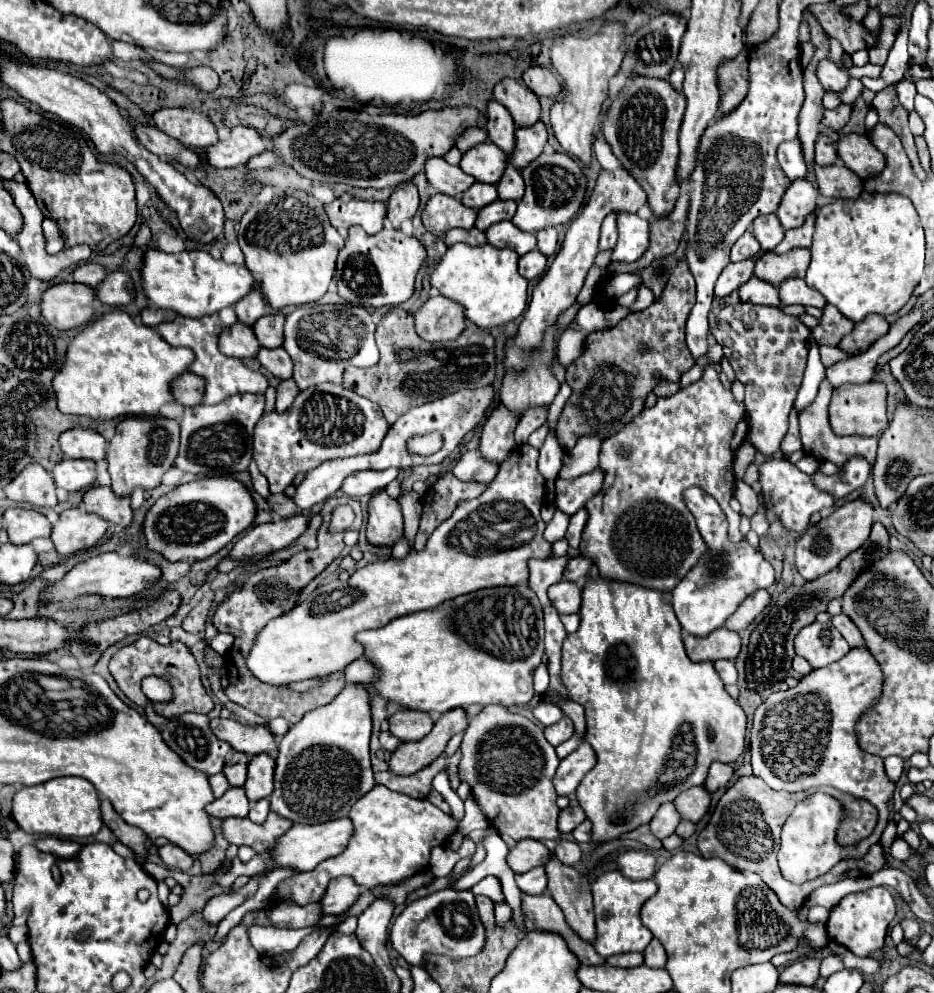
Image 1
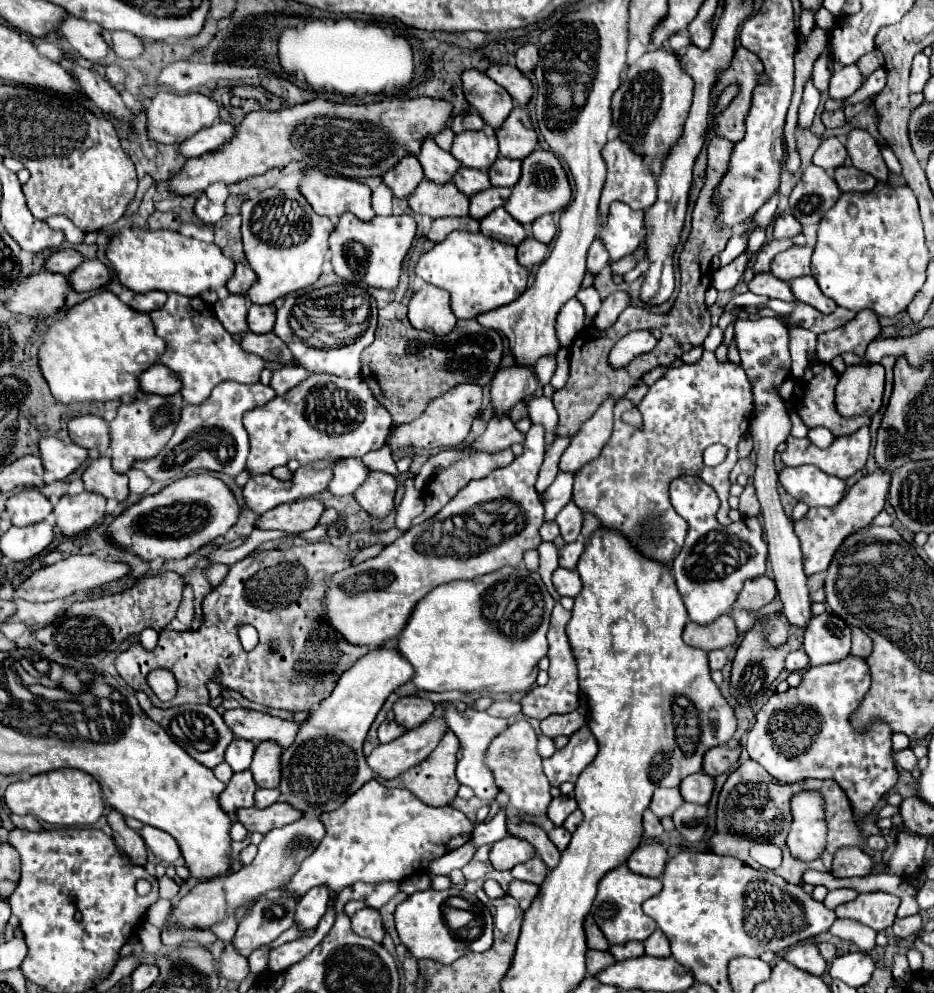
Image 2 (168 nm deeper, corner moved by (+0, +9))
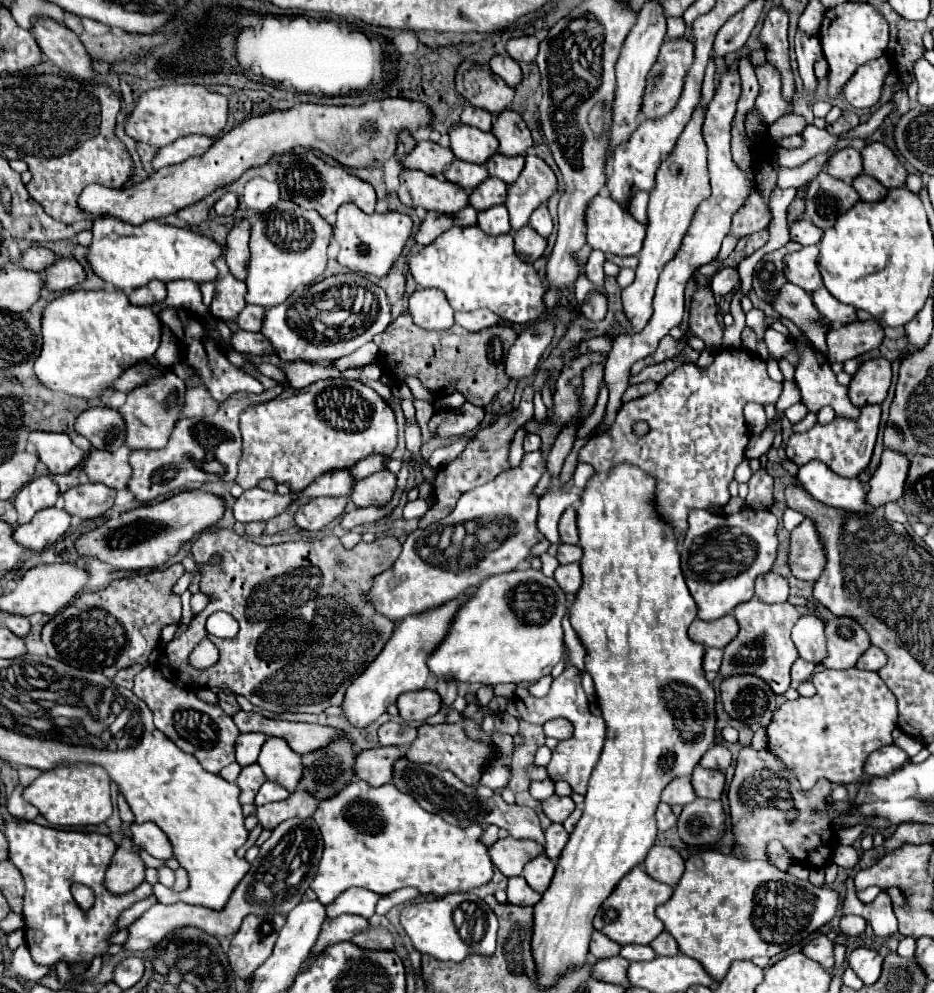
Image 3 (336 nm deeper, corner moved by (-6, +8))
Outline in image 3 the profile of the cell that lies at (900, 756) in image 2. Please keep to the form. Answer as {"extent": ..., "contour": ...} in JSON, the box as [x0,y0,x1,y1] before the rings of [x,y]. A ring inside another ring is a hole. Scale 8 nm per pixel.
{"extent":[864,744,908,776],"contour":[[[890,744],[890,746],[882,746],[870,754],[870,758],[866,760],[864,772],[868,776],[888,776],[894,770],[898,770],[900,766],[904,766],[906,762],[908,762],[906,752],[900,750],[898,746]]]}

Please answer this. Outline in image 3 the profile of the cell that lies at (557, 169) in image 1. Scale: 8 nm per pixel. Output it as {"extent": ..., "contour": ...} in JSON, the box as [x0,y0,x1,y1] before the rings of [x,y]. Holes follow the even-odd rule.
{"extent":[504,156,558,232],"contour":[[[526,156],[526,164],[518,182],[508,186],[508,198],[504,206],[510,214],[512,232],[528,224],[530,214],[542,202],[546,202],[558,188],[556,176],[550,166],[538,156]]]}

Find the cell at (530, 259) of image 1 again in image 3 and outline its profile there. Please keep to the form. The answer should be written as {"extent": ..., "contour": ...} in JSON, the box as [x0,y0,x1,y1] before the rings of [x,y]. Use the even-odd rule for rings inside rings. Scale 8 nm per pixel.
{"extent":[514,226,546,262],"contour":[[[524,226],[514,234],[514,244],[516,244],[516,252],[526,262],[538,260],[546,250],[546,240],[542,236],[538,236],[530,226]]]}

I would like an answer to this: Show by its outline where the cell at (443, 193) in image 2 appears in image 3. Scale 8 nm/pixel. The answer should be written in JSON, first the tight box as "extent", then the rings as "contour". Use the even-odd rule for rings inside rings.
{"extent":[398,170,468,214],"contour":[[[422,170],[400,172],[398,198],[410,208],[438,210],[442,214],[454,214],[468,204],[468,194],[462,186],[440,176],[428,176]]]}

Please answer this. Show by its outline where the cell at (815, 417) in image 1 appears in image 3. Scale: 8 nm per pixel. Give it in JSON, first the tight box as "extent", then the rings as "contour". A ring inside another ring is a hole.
{"extent":[794,348,860,418],"contour":[[[800,348],[794,382],[800,388],[802,402],[810,412],[818,412],[828,404],[838,416],[858,418],[860,410],[850,402],[848,388],[836,382],[836,374],[832,372],[828,358],[816,348]]]}

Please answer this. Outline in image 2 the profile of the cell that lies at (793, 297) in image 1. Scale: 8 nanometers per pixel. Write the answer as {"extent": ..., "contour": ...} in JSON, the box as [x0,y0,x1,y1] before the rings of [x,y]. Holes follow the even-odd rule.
{"extent":[790,277,836,313],"contour":[[[796,277],[790,283],[790,289],[792,289],[792,293],[794,293],[794,297],[798,301],[808,303],[808,305],[816,307],[822,313],[832,313],[834,307],[836,307],[836,303],[820,291],[820,287],[816,285],[814,277]]]}

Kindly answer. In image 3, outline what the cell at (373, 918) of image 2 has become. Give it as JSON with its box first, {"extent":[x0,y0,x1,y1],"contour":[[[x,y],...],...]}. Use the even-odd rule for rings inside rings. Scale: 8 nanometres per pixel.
{"extent":[308,914,368,966],"contour":[[[342,914],[342,916],[336,916],[336,918],[326,918],[324,926],[322,926],[322,934],[318,936],[318,942],[312,946],[310,950],[310,956],[308,956],[308,966],[314,964],[314,958],[326,948],[326,946],[332,946],[332,944],[338,944],[338,942],[344,942],[344,940],[350,940],[354,934],[366,930],[368,926],[368,920],[362,918],[362,916],[350,916],[350,914]]]}

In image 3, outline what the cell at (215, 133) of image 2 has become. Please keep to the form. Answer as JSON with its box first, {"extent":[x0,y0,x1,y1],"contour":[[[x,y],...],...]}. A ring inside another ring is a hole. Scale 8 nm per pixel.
{"extent":[152,134,214,170],"contour":[[[198,134],[182,136],[170,146],[164,146],[156,152],[156,156],[152,158],[152,168],[160,170],[164,166],[180,164],[192,156],[202,156],[212,146],[212,142],[214,138],[208,138],[208,136],[198,136]]]}

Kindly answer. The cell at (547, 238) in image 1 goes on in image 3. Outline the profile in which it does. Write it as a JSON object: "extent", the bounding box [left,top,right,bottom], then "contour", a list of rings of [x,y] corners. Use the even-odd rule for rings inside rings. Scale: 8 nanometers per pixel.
{"extent":[530,204,552,238],"contour":[[[542,204],[542,206],[538,206],[538,208],[534,210],[534,214],[530,216],[530,226],[532,226],[540,236],[544,236],[544,238],[550,236],[550,232],[552,232],[552,218],[550,218],[550,214],[548,214],[546,204]]]}

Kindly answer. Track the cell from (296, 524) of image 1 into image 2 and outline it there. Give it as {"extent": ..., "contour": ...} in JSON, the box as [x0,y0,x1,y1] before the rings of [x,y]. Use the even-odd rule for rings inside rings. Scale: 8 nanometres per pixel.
{"extent":[256,499,324,533],"contour":[[[300,499],[296,503],[278,505],[276,509],[264,513],[256,521],[256,529],[280,529],[288,533],[300,533],[312,529],[318,523],[322,511],[324,505],[318,499]]]}

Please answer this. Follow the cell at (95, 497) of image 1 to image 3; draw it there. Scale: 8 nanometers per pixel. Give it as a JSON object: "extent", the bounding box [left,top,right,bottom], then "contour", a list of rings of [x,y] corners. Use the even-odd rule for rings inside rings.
{"extent":[82,450,132,490],"contour":[[[92,450],[82,462],[82,470],[90,482],[100,482],[114,490],[124,490],[132,472],[128,462],[116,460],[114,454],[106,450]]]}

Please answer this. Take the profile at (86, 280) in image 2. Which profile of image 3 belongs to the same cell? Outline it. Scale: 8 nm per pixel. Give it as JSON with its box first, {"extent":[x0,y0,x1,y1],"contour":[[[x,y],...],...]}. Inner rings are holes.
{"extent":[42,258,84,292],"contour":[[[60,258],[42,272],[42,280],[44,288],[52,292],[72,290],[84,280],[84,268],[74,258]]]}

